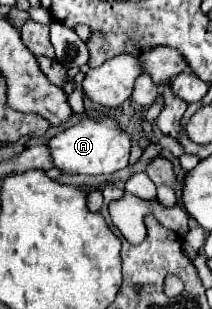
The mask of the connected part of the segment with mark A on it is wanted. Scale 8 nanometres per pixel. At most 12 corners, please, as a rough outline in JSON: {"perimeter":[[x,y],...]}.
{"perimeter":[[82,120],[50,138],[54,168],[108,176],[128,166],[116,120]]}

